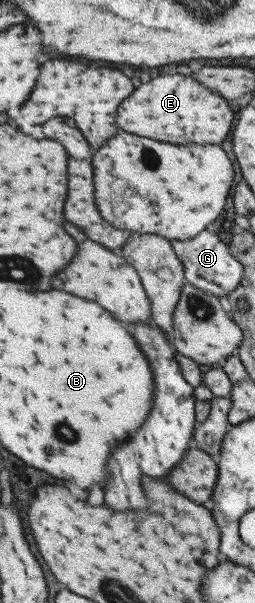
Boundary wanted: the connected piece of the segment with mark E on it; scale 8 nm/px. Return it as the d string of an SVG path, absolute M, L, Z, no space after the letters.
M183 74L159 76L141 84L117 108L117 124L121 130L173 144L221 144L233 126L231 122L233 112L225 100Z

